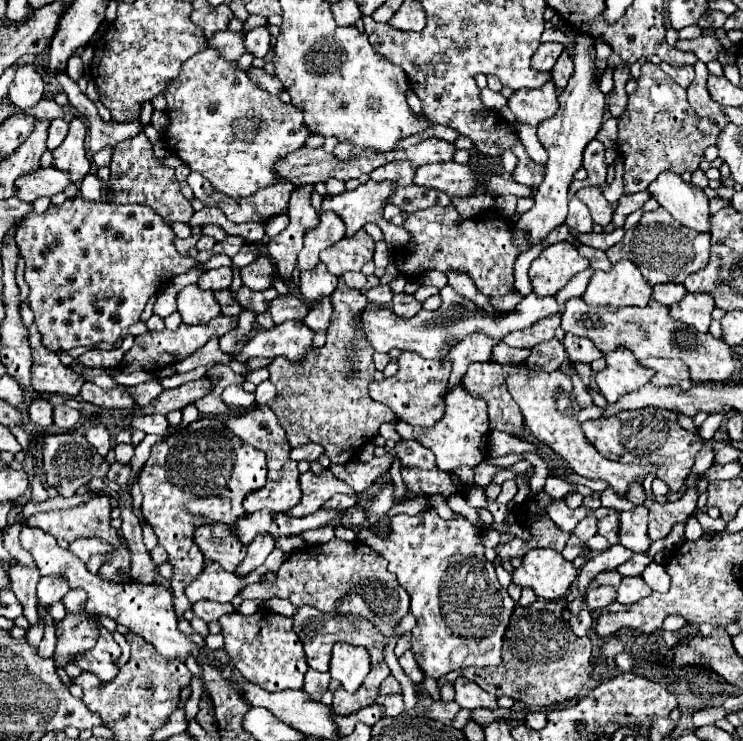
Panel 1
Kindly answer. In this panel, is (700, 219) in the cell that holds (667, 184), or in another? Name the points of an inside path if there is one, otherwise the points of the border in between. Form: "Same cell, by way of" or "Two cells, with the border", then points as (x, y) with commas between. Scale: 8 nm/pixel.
Same cell, by way of (688, 199)

